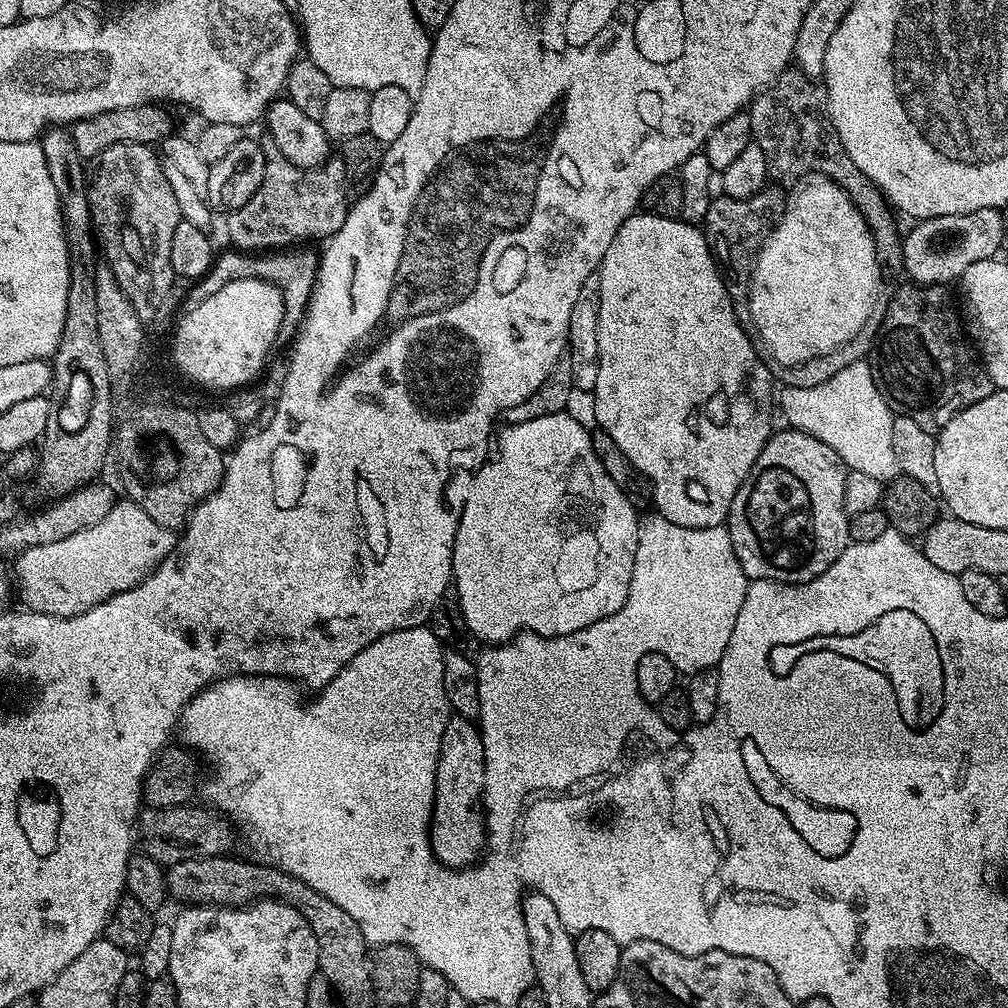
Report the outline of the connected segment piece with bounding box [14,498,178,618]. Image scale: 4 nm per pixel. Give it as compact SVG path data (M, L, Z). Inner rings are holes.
M121 499L102 518L102 522L94 522L94 526L86 526L86 530L78 530L78 534L70 534L47 542L34 542L15 557L14 584L20 587L20 600L25 609L34 612L45 612L47 616L77 616L102 602L106 602L119 592L138 586L150 575L158 565L172 553L178 536L173 529L163 528L131 500Z

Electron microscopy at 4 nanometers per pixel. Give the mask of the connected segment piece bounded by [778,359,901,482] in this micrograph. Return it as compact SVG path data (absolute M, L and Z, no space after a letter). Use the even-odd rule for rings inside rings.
M867 359L855 360L846 370L838 370L834 378L826 378L826 382L818 386L784 386L778 392L778 408L784 411L791 427L797 432L805 432L830 446L838 458L842 458L845 469L862 470L862 474L870 474L870 478L878 478L882 482L895 480L901 475L898 458L894 458L894 442L890 442L894 414L890 406L886 406L886 398L878 394L878 386L874 382L872 365Z

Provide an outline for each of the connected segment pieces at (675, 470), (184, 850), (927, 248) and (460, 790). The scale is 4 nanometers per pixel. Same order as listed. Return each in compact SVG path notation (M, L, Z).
M640 210L614 234L614 242L602 258L598 269L600 274L600 305L598 306L598 382L594 389L594 414L599 428L606 430L614 443L622 449L622 454L630 458L630 462L650 485L650 500L655 511L665 516L670 522L687 528L719 528L727 521L730 502L734 502L734 494L742 486L742 482L750 474L754 462L758 462L758 454L766 446L768 437L774 431L772 425L772 408L774 412L774 377L760 355L753 337L745 332L738 319L737 306L728 297L724 278L703 231L697 225L688 223L683 218L671 220L657 216L655 211Z
M145 807L138 817L138 848L143 855L154 858L154 862L171 866L186 862L190 858L210 858L231 853L234 828L221 813L211 807L192 808Z
M983 208L974 210L970 214L950 214L949 216L939 216L933 220L922 220L913 223L913 228L907 229L903 237L904 242L904 267L903 271L908 272L908 280L921 286L948 286L959 281L960 275L967 268L974 266L974 262L991 260L997 255L1000 243L1004 240L1004 220L1001 209Z
M449 715L436 767L436 802L432 806L432 852L446 868L466 868L479 861L486 848L481 800L484 795L484 738L471 719Z

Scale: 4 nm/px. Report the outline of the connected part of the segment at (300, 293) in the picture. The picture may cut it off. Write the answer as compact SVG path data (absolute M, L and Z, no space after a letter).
M227 250L213 259L210 270L205 276L200 277L191 285L192 288L184 296L183 307L194 310L202 302L210 299L210 294L218 294L218 290L230 286L230 282L238 282L246 278L254 278L262 282L270 282L282 294L284 313L282 314L282 326L276 335L276 344L282 346L291 345L297 332L300 331L300 323L304 320L304 314L312 303L312 292L316 289L316 271L320 268L317 253L300 252L304 250L269 250L263 254L249 254L239 250Z

